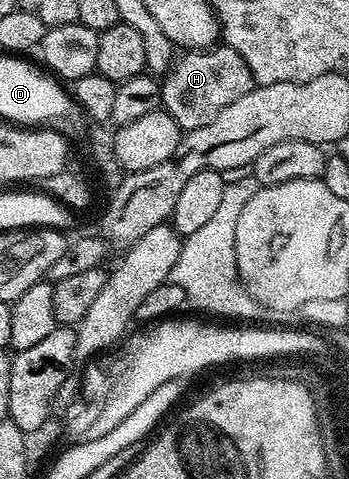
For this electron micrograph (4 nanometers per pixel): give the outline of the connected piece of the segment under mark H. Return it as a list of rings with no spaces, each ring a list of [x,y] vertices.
[[[223,43],[206,50],[188,50],[180,54],[170,66],[168,73],[164,74],[160,86],[162,108],[171,115],[171,119],[175,119],[182,131],[188,131],[211,123],[211,119],[215,119],[215,115],[219,115],[219,111],[223,111],[224,107],[229,107],[243,95],[249,94],[255,87],[255,82],[243,57],[234,48]]]

